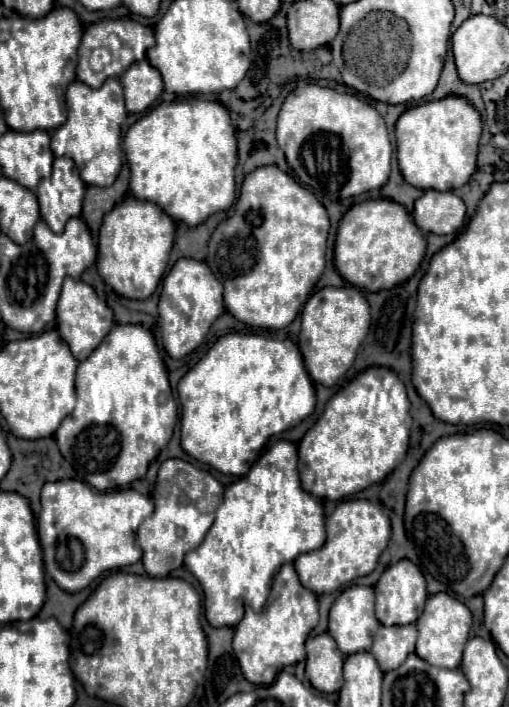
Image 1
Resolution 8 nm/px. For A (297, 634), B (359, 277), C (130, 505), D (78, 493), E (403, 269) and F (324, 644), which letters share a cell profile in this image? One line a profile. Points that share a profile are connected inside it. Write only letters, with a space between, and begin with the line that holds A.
A
B E
C D
F

